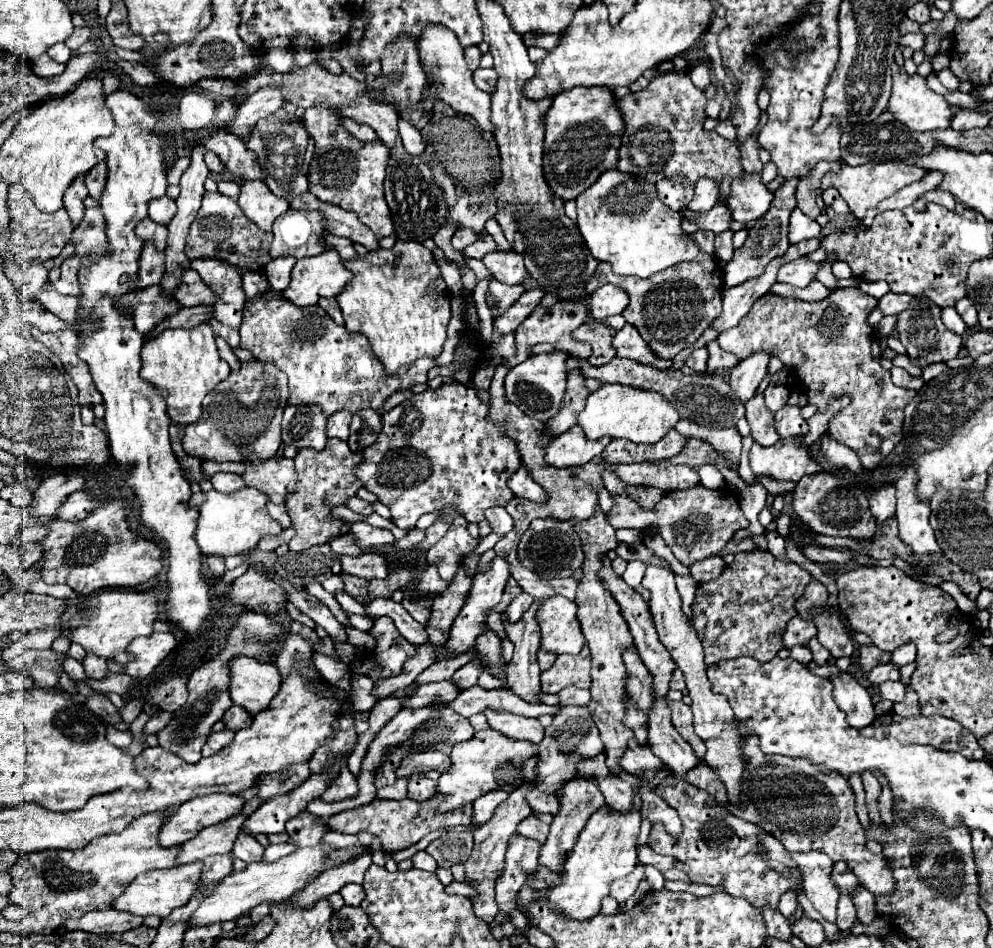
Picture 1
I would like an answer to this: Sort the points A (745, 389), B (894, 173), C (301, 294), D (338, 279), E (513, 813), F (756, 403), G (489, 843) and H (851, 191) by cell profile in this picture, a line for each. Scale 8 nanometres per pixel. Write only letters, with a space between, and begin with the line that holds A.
A
B H
C D
E G
F

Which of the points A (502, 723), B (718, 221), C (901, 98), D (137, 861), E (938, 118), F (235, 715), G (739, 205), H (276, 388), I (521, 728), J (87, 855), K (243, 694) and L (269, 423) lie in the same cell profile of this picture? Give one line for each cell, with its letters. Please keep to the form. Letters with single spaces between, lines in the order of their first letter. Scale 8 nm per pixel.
A I
B
C E
D J
F
G
H L
K

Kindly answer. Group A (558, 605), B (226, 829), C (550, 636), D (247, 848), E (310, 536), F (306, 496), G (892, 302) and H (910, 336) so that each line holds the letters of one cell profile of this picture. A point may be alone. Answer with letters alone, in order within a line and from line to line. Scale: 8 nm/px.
A C
B
D
E F
G
H

